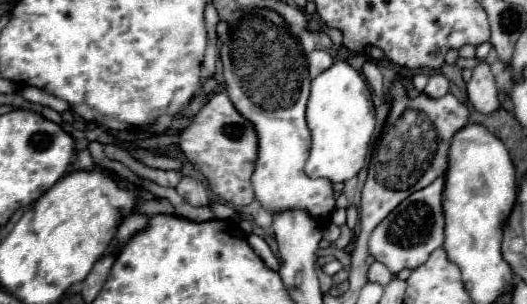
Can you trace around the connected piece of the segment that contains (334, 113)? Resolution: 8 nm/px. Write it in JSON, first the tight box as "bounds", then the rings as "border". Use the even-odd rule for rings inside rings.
{"bounds":[305,59,375,183],"border":[[[337,59],[327,71],[311,81],[307,125],[313,135],[313,145],[305,163],[305,173],[309,177],[327,177],[333,183],[355,177],[365,167],[375,123],[375,105],[365,79],[345,59]]]}

